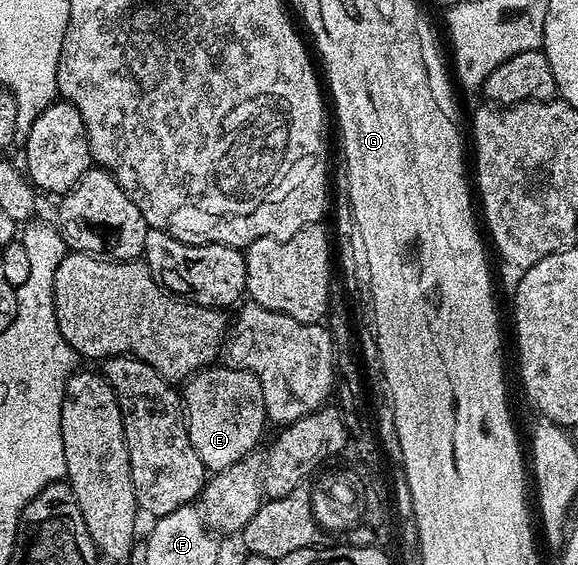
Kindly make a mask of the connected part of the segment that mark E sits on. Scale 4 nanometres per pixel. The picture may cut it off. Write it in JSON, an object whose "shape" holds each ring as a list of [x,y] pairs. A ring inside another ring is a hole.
{"shape":[[[208,366],[196,372],[181,388],[187,437],[193,450],[197,450],[197,458],[201,458],[204,469],[211,474],[252,455],[256,451],[255,443],[263,436],[263,424],[268,423],[261,382],[242,368],[219,367]]]}

